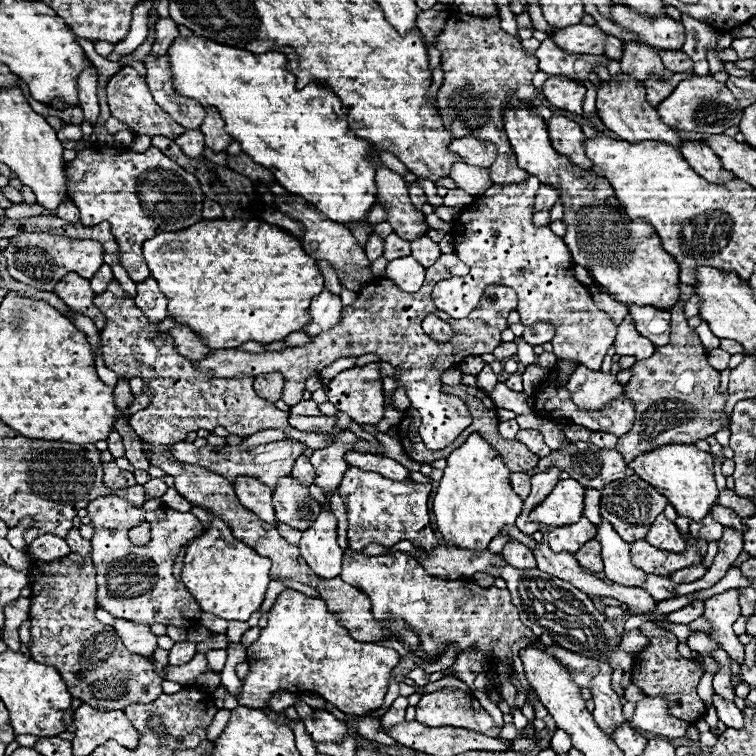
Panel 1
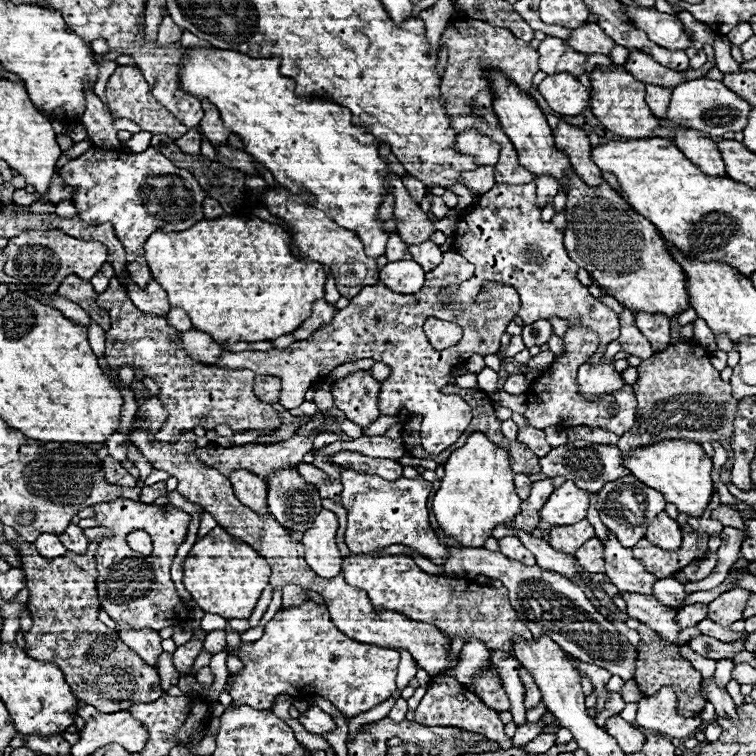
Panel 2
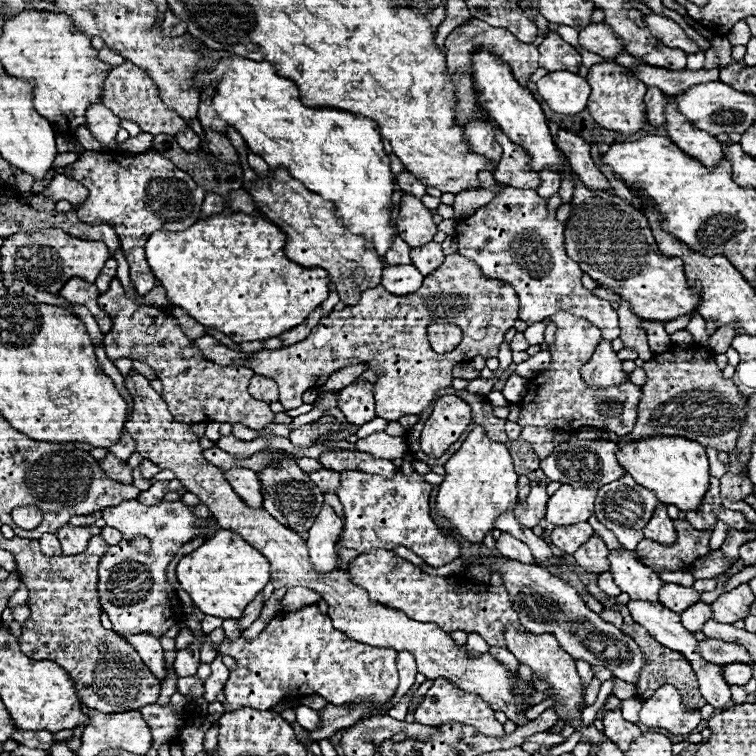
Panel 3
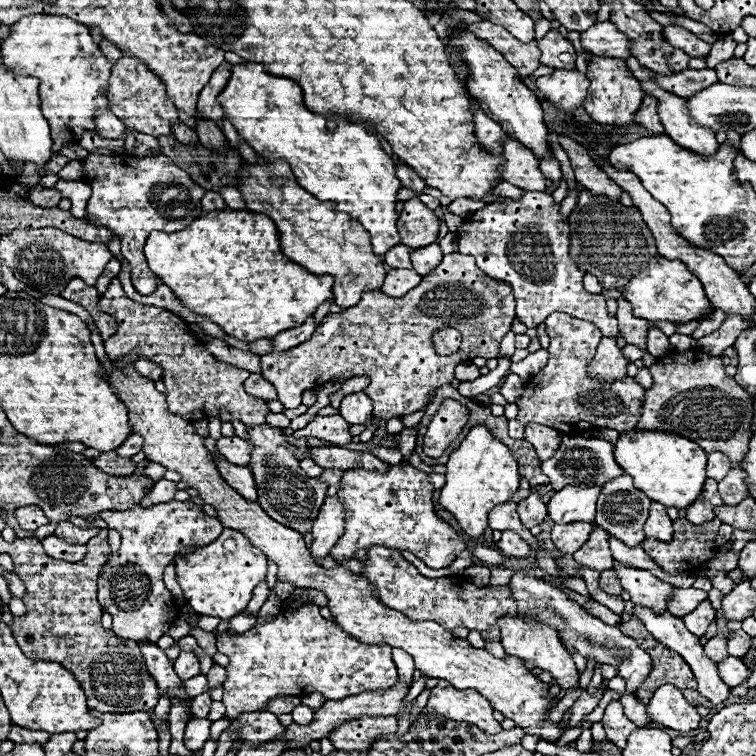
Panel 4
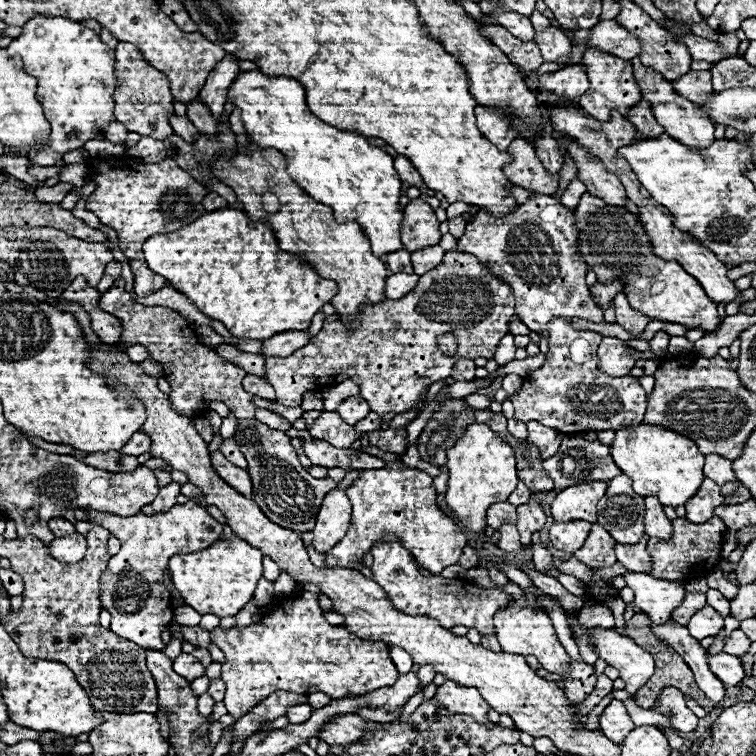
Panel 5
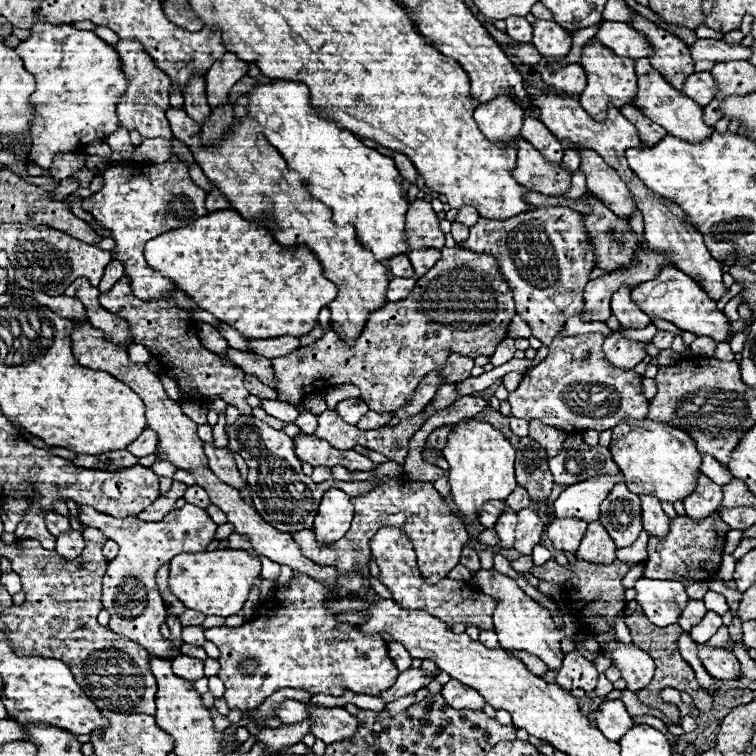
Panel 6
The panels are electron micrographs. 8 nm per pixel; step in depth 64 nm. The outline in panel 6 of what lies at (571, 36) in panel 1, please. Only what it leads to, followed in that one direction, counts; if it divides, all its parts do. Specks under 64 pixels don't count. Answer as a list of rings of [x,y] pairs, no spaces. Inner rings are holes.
[[[602,22],[596,32],[596,40],[600,40],[600,44],[622,58],[636,60],[648,58],[652,54],[652,48],[648,48],[644,36],[640,36],[640,32],[634,32],[634,28],[626,22]]]

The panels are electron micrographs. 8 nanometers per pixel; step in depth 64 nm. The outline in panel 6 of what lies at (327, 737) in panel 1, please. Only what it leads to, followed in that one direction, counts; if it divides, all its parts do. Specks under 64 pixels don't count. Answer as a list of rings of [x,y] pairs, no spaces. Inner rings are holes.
[[[286,700],[286,702],[280,704],[280,708],[278,708],[278,718],[280,718],[284,724],[302,722],[302,720],[308,718],[308,706],[306,706],[306,704],[300,704],[300,702],[294,702],[294,700]]]

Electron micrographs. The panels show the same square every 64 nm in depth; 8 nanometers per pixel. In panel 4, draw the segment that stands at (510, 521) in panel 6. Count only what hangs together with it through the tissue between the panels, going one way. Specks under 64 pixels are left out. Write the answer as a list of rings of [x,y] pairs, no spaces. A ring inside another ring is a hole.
[[[502,532],[502,538],[496,542],[496,546],[508,558],[528,558],[530,554],[530,546],[524,544],[524,540],[516,536],[516,532]]]

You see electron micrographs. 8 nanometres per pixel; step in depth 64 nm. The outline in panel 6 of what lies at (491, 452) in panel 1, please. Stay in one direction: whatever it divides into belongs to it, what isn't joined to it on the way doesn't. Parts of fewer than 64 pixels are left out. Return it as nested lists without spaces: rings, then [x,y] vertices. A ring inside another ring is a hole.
[[[460,422],[448,436],[448,444],[442,450],[450,464],[450,496],[460,514],[470,522],[480,522],[480,510],[488,500],[506,500],[518,486],[514,478],[514,448],[512,444],[484,422]]]

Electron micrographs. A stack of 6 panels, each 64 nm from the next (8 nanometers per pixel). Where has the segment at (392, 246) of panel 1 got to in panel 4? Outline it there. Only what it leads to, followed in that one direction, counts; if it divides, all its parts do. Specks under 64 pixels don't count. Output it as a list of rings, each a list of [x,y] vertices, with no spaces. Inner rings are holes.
[[[396,244],[394,248],[390,248],[390,250],[384,254],[384,262],[386,262],[390,268],[412,268],[408,252],[410,252],[410,250],[408,250],[404,244]]]

